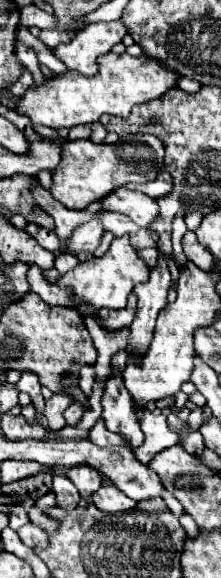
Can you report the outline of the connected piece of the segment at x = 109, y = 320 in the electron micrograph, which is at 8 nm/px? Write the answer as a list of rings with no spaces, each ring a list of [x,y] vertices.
[[[131,294],[129,296],[129,302],[123,310],[99,310],[97,312],[97,318],[107,326],[107,328],[113,328],[113,330],[121,330],[121,328],[127,328],[129,322],[133,322],[135,318],[135,310],[137,310],[137,296]]]

